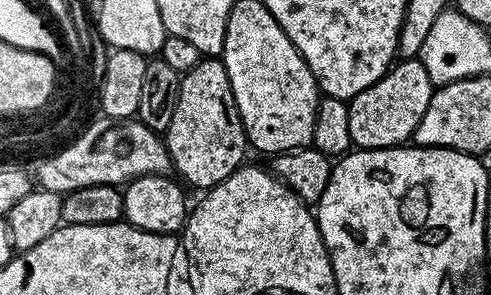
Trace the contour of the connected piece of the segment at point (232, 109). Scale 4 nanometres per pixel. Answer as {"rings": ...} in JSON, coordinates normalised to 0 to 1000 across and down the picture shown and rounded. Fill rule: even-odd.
{"rings":[[[411,197],[403,224],[395,224],[395,237],[369,254],[363,359],[354,359],[354,403],[346,410],[338,485],[356,593],[377,627],[393,624],[395,634],[407,637],[405,644],[444,631],[444,617],[468,603],[468,590],[477,590],[483,569],[499,553],[497,502],[507,498],[505,468],[497,454],[497,417],[485,386],[485,359],[477,346],[468,264],[460,251],[454,200]]]}

